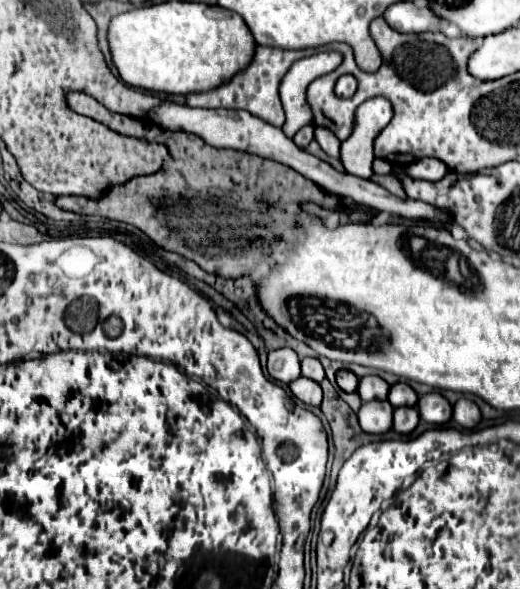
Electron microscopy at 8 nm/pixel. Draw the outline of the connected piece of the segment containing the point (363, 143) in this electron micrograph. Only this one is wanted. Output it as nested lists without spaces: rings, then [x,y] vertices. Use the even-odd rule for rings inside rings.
[[[383,97],[369,99],[357,107],[353,133],[340,146],[340,159],[347,173],[363,179],[373,175],[373,141],[379,131],[387,127],[391,115],[391,103],[387,103]]]

